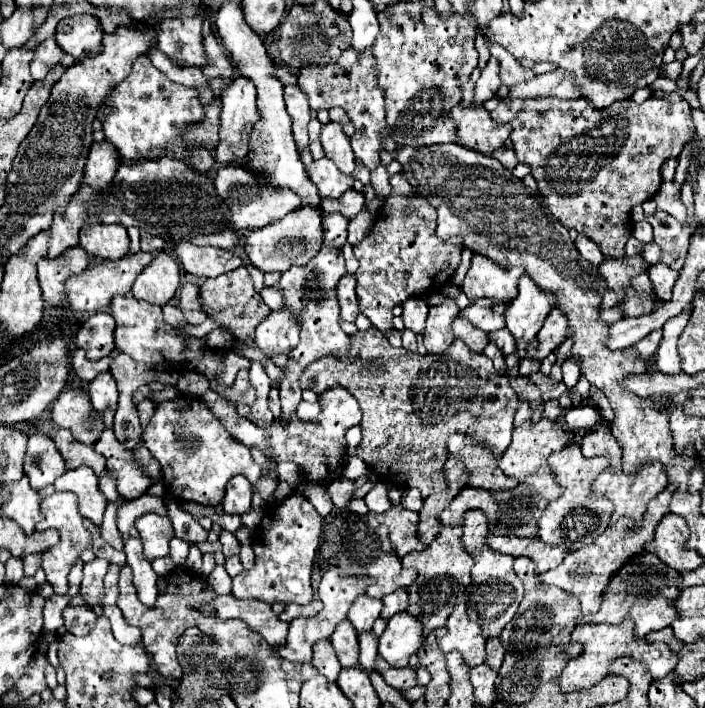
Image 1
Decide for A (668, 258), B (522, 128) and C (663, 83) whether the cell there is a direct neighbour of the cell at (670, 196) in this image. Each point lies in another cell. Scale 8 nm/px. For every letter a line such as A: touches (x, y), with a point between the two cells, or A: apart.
A: touches (666, 211)
B: touches (658, 188)
C: apart

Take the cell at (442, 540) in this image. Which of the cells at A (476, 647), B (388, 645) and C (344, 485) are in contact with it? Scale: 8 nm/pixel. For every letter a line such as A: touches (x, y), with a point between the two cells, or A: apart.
A: touches (451, 611)
B: touches (418, 619)
C: apart

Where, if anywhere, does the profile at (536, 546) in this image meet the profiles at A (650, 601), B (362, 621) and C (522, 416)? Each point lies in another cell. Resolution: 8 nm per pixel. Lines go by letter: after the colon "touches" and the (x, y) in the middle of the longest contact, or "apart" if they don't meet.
A: apart
B: apart
C: apart

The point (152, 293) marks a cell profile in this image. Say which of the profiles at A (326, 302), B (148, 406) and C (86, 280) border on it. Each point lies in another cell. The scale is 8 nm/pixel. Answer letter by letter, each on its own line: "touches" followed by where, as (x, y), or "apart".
A: apart
B: apart
C: touches (140, 273)

